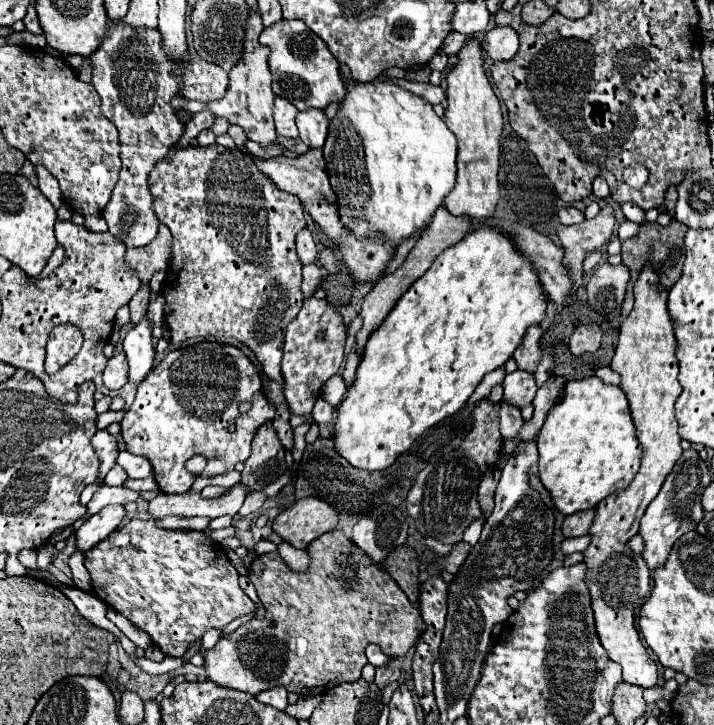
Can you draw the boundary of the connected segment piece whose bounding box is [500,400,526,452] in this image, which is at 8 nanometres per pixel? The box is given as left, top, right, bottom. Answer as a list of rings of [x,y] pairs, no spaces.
[[[502,400],[502,412],[500,412],[500,432],[504,438],[514,438],[514,452],[518,452],[520,444],[524,444],[522,440],[518,440],[518,432],[524,426],[524,418],[520,414],[520,408],[510,406]]]

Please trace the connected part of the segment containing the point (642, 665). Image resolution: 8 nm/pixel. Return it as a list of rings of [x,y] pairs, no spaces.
[[[646,262],[634,282],[634,308],[628,318],[620,324],[620,340],[610,366],[622,376],[620,388],[624,390],[636,436],[644,450],[642,464],[632,484],[624,492],[616,492],[604,498],[596,506],[596,516],[590,526],[592,542],[584,552],[588,566],[588,586],[592,596],[592,608],[596,616],[596,630],[606,648],[610,660],[622,666],[622,678],[642,688],[654,688],[658,682],[656,662],[650,658],[640,634],[634,626],[634,614],[638,610],[636,598],[650,596],[650,572],[640,554],[634,554],[626,542],[638,534],[640,518],[648,504],[660,492],[672,466],[682,456],[678,422],[674,416],[674,402],[682,388],[678,382],[678,358],[676,358],[676,336],[668,314],[668,290],[660,284],[660,274],[652,262]]]

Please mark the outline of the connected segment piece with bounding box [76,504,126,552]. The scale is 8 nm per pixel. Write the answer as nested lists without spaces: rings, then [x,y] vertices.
[[[110,504],[104,506],[98,514],[90,516],[78,530],[76,530],[76,548],[86,552],[92,546],[96,546],[100,540],[108,538],[110,532],[114,532],[122,518],[126,516],[126,510],[122,504]]]

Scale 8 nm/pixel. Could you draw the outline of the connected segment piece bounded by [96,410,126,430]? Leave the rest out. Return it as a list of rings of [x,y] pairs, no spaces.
[[[108,410],[108,412],[104,412],[104,414],[98,414],[98,428],[102,430],[102,428],[106,428],[108,424],[112,424],[112,422],[120,422],[122,418],[124,418],[124,414],[126,414],[126,410],[118,410],[118,412],[114,412],[114,410]]]

